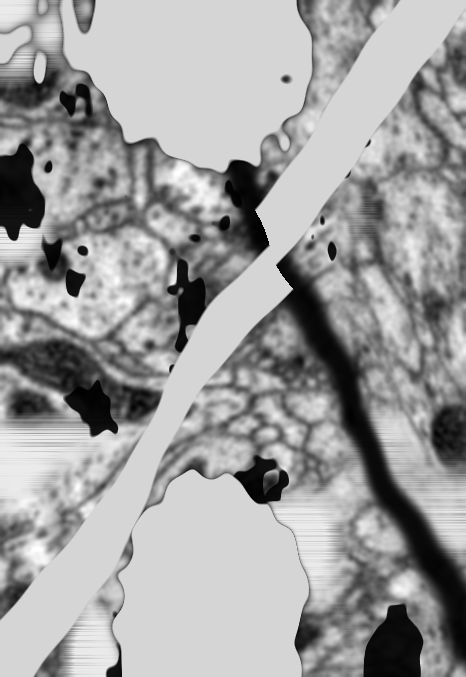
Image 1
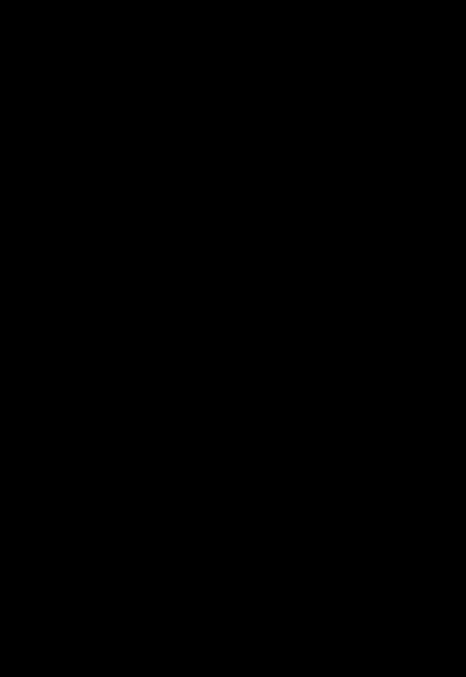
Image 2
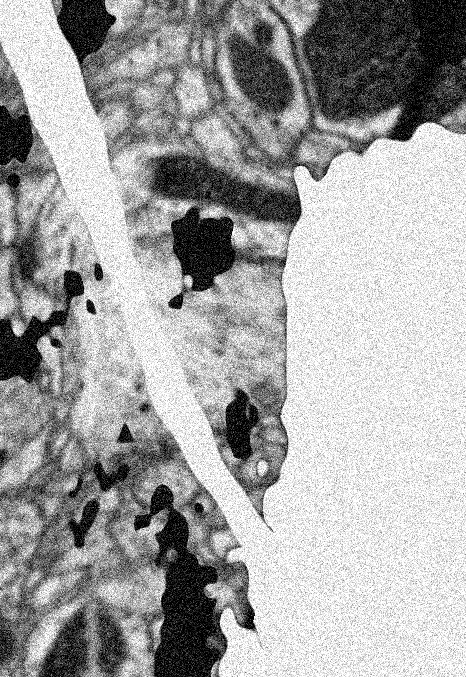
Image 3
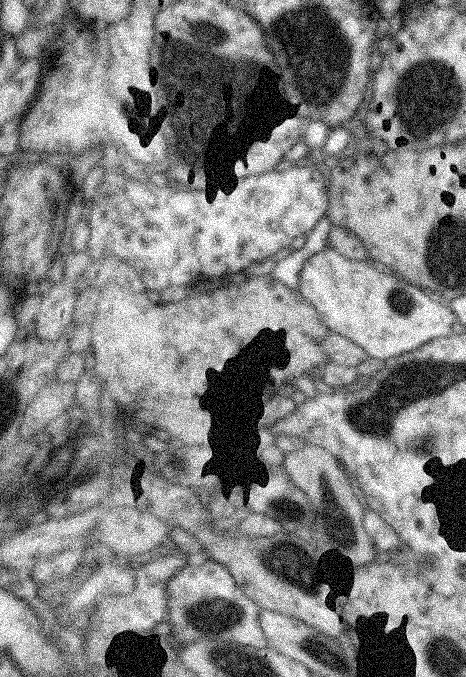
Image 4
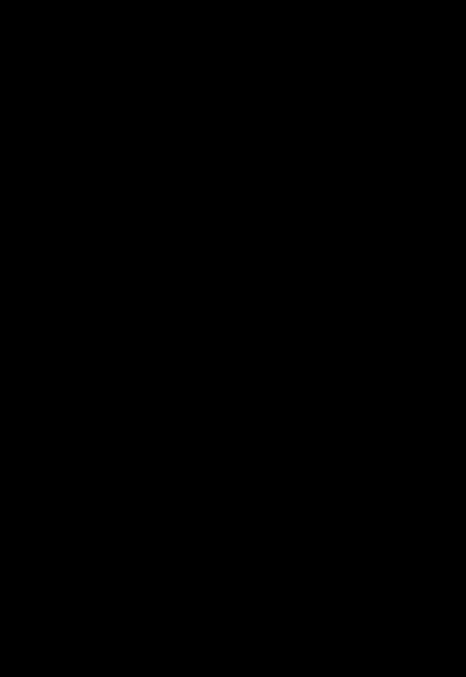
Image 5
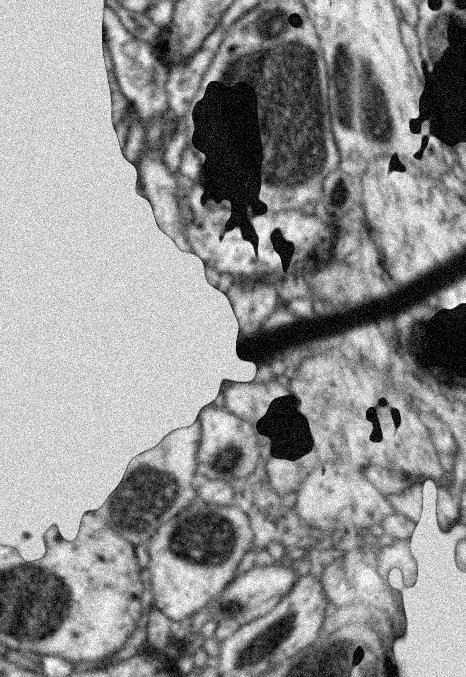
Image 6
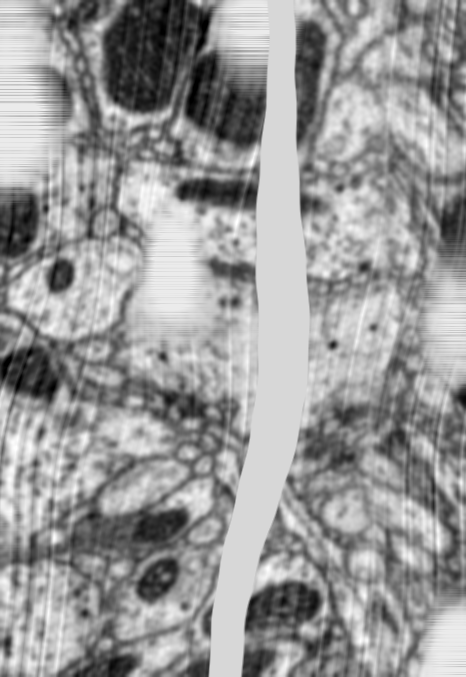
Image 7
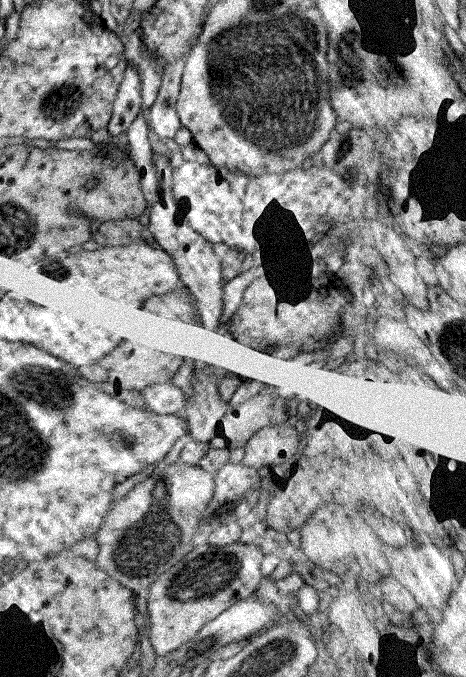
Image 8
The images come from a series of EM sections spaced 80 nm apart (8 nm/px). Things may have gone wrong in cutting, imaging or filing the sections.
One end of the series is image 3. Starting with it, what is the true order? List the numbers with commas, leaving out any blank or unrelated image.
3, 7, 4, 1, 8, 6

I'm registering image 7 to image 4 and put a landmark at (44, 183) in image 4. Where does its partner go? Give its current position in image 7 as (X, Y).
(456, 208)

